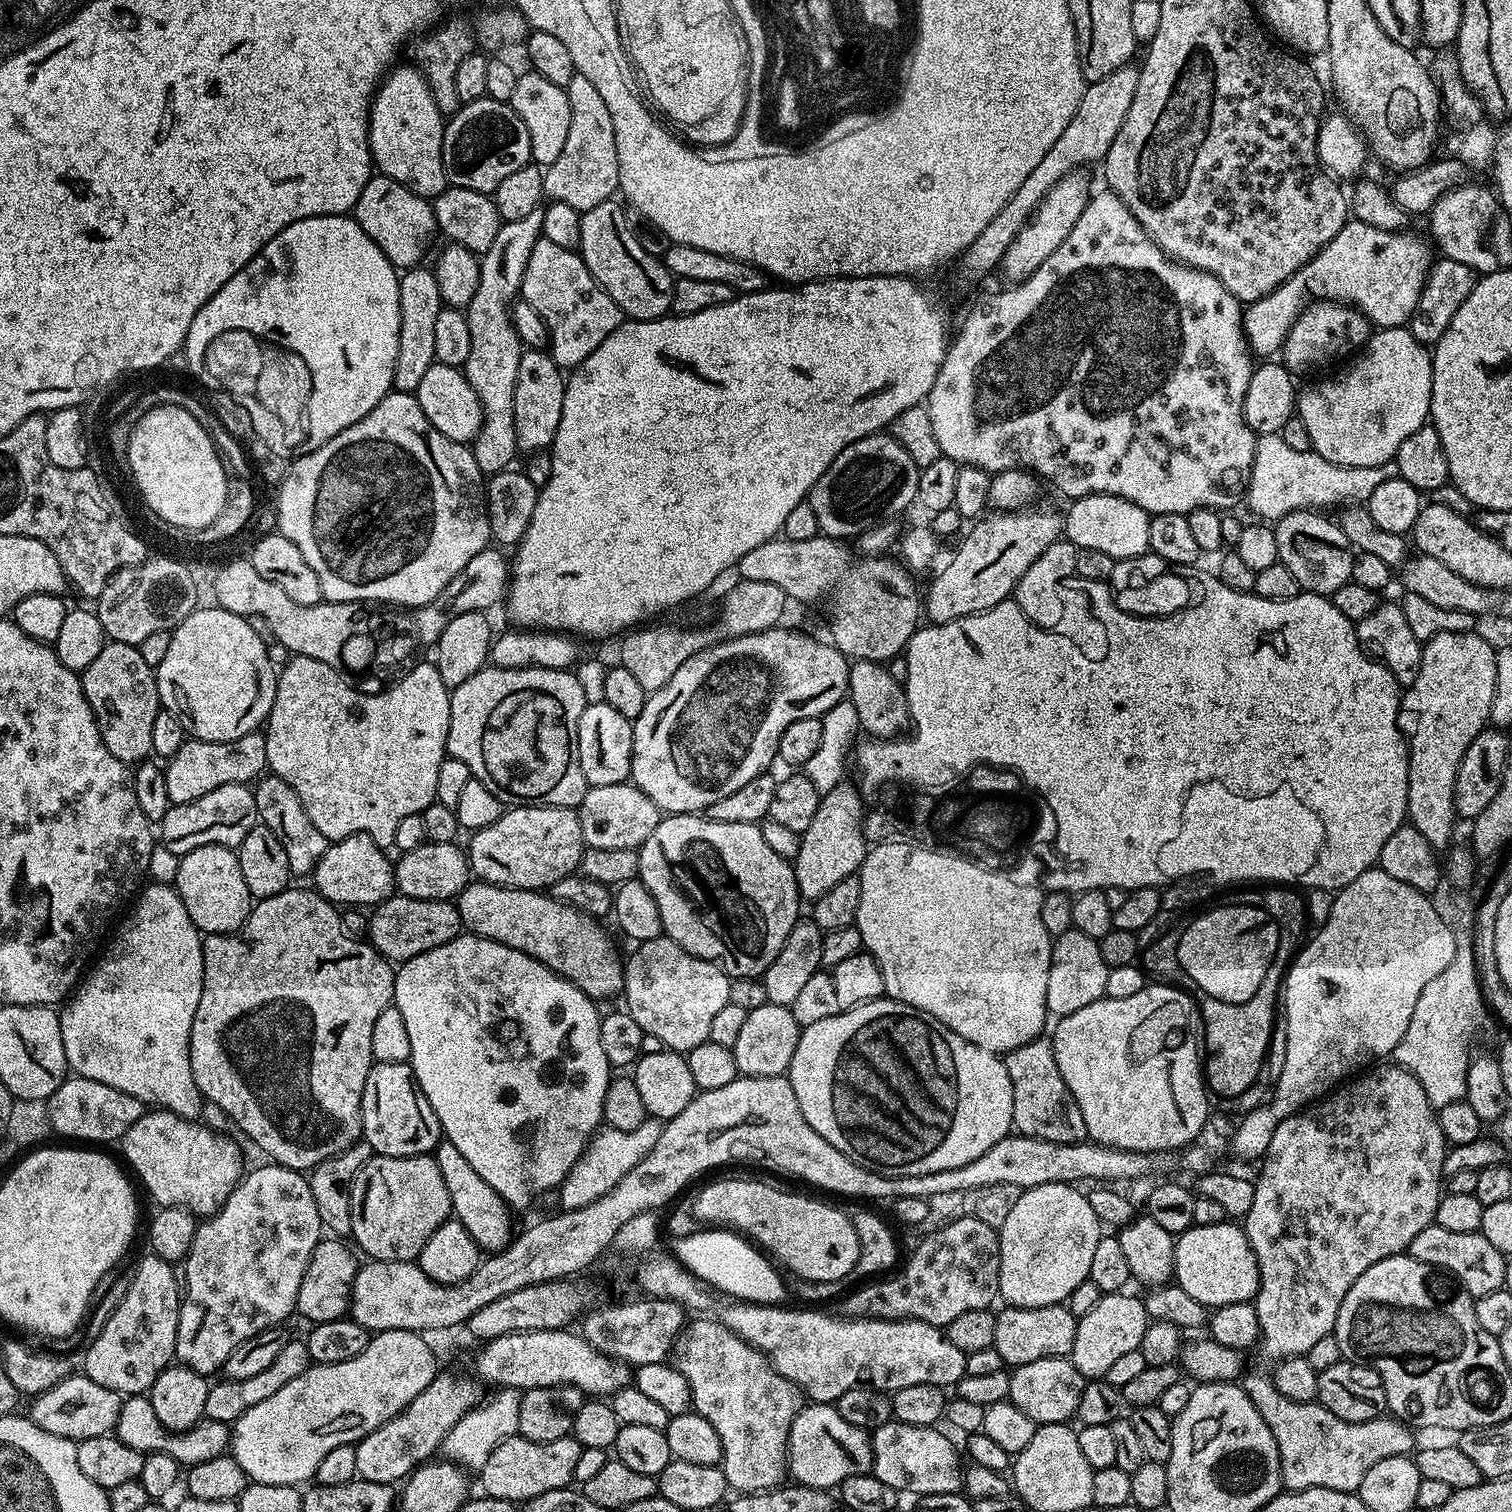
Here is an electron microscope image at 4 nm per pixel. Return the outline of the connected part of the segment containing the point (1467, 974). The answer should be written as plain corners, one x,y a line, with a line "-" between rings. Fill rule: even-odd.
1464,938
1456,945
1454,962
1450,962
1450,966
1446,966
1446,970
1442,970
1438,978
1433,978
1426,990
1422,990
1414,1005
1410,1026
1406,1026
1406,1034
1402,1034
1402,1042
1398,1042
1394,1053
1395,1063
1422,1082
1426,1098
1430,1098
1437,1110
1464,1099
1466,1070
1473,1051
1472,1035
1483,1012
1486,1012
1486,1005
1476,975
1476,955
1471,939

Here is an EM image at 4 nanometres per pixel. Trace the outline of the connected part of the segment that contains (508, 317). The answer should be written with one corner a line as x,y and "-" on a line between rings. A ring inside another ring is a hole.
543,211
526,214
526,218
518,218
501,223
494,242
490,242
490,250
486,250
479,257
480,281
474,298
468,303
466,315
470,326
470,358
466,358
463,366
464,377
474,386
474,394
478,394
480,405
484,411
484,421
476,439
470,447
474,454
474,462
478,462
478,470
482,470
485,477
493,476
495,472
507,472
513,467
512,459
518,456
516,447
516,431
514,430
514,382
518,378
518,362
522,345
518,338
518,330
512,321
512,305
520,296
522,278
526,274
526,262
530,262
530,250
542,239

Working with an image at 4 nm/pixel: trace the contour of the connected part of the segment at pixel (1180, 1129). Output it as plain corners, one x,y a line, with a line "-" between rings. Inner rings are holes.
1167,982
1145,983
1138,994
1130,998
1110,998
1090,1002
1090,1006
1082,1006
1082,1010
1074,1010
1074,1014
1061,1016
1055,1021
1056,1029
1050,1033
1054,1062
1058,1062
1058,1071
1062,1074
1062,1082
1074,1094
1074,1102
1078,1102
1078,1110
1082,1110
1082,1118
1086,1122
1088,1140
1097,1144
1104,1144
1108,1148
1121,1148
1135,1152
1170,1152
1183,1150
1199,1137
1206,1118
1210,1115
1208,1108
1209,1093
1206,1091
1206,1081
1202,1071
1202,1048
1198,1037
1202,1032
1202,1021
1198,1005
1187,991
1181,990

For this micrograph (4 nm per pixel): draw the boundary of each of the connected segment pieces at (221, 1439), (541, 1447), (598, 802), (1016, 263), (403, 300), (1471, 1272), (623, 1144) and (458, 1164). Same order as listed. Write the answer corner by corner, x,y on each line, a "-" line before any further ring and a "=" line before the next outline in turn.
147,1395
127,1397
121,1403
118,1422
114,1429
114,1435
119,1440
126,1442
126,1446
134,1446
134,1450
142,1453
165,1452
170,1454
182,1466
191,1466
198,1462
207,1462
209,1458
218,1458
225,1455
230,1448
229,1425
217,1420
202,1419
185,1432
169,1432
158,1422
158,1414
154,1414
154,1406
=
569,1434
554,1442
530,1442
525,1436
508,1436
498,1446
494,1454
486,1458
486,1466
478,1469
483,1495
523,1502
533,1500
547,1492
559,1493
574,1480
574,1466
578,1466
581,1446
575,1436
=
631,782
618,786
589,787
579,809
582,838
585,845
598,850
639,849
654,834
654,826
662,819
660,808
=
1073,170
1066,174
1057,184
1042,198
1042,202
1036,207
1024,229
1010,242
1008,249
1000,260
999,275
1004,275
1008,282
1019,282
1030,278
1062,242
1066,242
1066,234
1074,230
1074,222
1082,218
1082,210
1088,204
1090,189
1088,180
1083,176
1083,171
=
417,266
407,269
400,276
398,286
398,310
400,325
398,326
398,362
394,362
393,389
397,392
415,394
422,383
426,370
436,363
434,354
434,325
444,300
438,294
438,278
431,267
=
1433,1222
1414,1237
1414,1242
1410,1242
1407,1255
1413,1256
1418,1262
1426,1262
1437,1270
1443,1270
1474,1298
1504,1287
1506,1257
1494,1250
1493,1244
1486,1242
1481,1232
1457,1234
1451,1230
1442,1230
1442,1226
=
651,1118
644,1120
642,1126
637,1126
634,1130
601,1127
588,1141
578,1162
560,1185
559,1207
566,1212
578,1210
584,1206
590,1206
592,1202
602,1198
610,1190
614,1190
614,1186
618,1186
618,1182
626,1178
626,1174
630,1174
630,1170
634,1170
634,1166
638,1166
638,1162
642,1162
642,1158
646,1158
650,1150
654,1150
654,1142
658,1142
661,1127
661,1121
=
437,1144
434,1159
438,1170
442,1170
442,1182
446,1182
446,1191
450,1193
452,1216
460,1220
466,1230
470,1230
470,1238
474,1238
476,1245
488,1254
495,1254
508,1247
514,1236
513,1213
503,1198
488,1183
482,1182
481,1176
470,1167
470,1162
466,1162
466,1158
462,1158
462,1154
458,1154
452,1144

